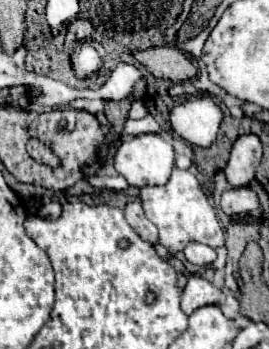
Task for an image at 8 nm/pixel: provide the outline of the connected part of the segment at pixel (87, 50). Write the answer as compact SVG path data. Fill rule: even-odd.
M84 41L80 43L70 61L72 61L72 69L74 69L74 75L78 79L86 79L86 77L92 77L94 73L100 71L102 67L102 57L104 57L104 49L98 41Z

